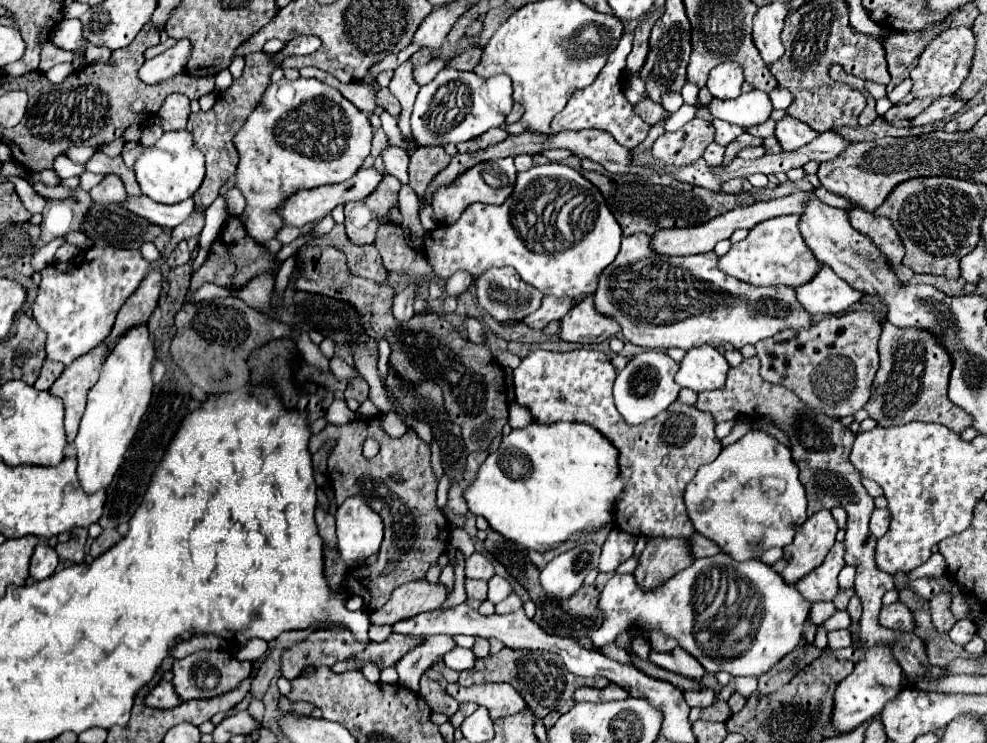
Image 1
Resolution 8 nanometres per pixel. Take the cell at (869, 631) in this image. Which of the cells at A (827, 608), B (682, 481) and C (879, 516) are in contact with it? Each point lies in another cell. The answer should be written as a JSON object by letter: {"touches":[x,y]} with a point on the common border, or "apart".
{"A":"apart","B":{"touches":[706,411]},"C":{"touches":[869,526]}}

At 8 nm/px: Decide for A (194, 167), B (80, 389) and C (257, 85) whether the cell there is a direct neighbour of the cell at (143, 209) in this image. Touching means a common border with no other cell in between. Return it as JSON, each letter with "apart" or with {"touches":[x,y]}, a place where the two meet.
{"A":{"touches":[165,203]},"B":"apart","C":{"touches":[195,203]}}

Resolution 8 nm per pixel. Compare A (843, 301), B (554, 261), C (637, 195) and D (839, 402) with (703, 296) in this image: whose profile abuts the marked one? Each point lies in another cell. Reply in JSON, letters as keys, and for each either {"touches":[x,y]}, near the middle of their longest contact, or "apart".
{"A":{"touches":[801,302]},"B":{"touches":[608,265]},"C":{"touches":[636,233]},"D":{"touches":[785,330]}}

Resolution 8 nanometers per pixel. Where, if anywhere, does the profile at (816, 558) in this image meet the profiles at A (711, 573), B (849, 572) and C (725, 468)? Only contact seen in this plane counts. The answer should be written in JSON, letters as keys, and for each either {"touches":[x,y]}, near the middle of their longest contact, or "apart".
{"A":{"touches":[781,576]},"B":"apart","C":{"touches":[794,533]}}

